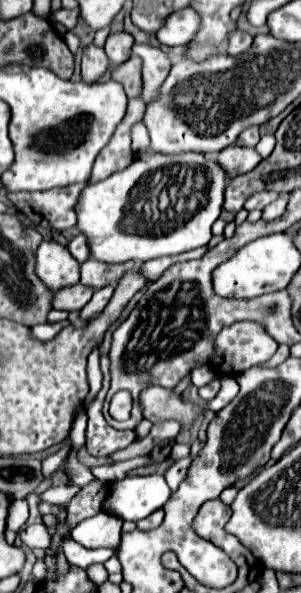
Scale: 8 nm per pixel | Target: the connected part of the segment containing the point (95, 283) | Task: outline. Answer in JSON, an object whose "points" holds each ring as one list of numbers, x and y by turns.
{"points":[[94,258,86,260,80,270,82,270,82,278,80,282,84,286,92,286,92,288,104,288,108,284,114,284,120,280,120,276,126,272,126,270,132,270,134,268,134,262,124,262,124,264,104,264,104,262,98,262]]}

